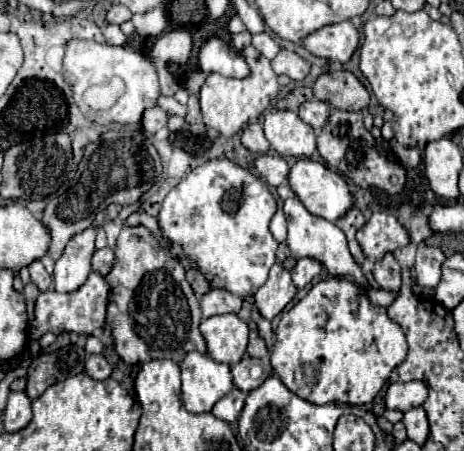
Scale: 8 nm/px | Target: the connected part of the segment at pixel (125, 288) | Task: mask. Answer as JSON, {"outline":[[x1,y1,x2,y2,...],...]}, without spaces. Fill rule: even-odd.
{"outline":[[124,226,114,252,118,254,118,266,106,276,108,284,114,288,114,296,110,296,110,306,108,306,108,322,114,326,112,336,114,336,114,346,120,358,126,364,138,364,138,362,148,362,154,358,168,358,174,360,176,364,182,362,182,358,190,350,202,350,206,352,206,342,198,330,198,324,202,320,200,304,186,282,184,266,176,262,152,236,152,232,146,226]]}

